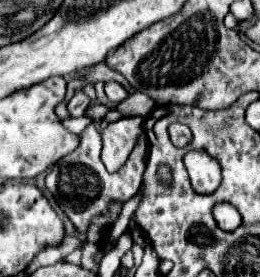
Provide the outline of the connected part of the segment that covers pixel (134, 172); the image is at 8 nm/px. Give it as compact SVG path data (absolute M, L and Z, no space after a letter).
M89 123L85 127L85 131L79 135L79 139L81 141L79 141L77 149L73 149L69 155L65 155L65 159L61 159L53 165L53 169L45 177L45 183L47 183L47 189L53 193L55 201L59 203L59 207L65 211L65 215L73 221L73 225L79 231L85 233L87 227L89 227L91 215L105 213L107 205L113 199L121 199L121 201L131 199L137 193L137 189L141 187L141 177L143 177L143 171L145 171L145 157L147 157L147 139L145 139L145 135L139 137L137 147L129 155L123 169L113 173L113 175L107 173L105 165L99 159L99 155L101 155L101 135L97 131L97 125Z

